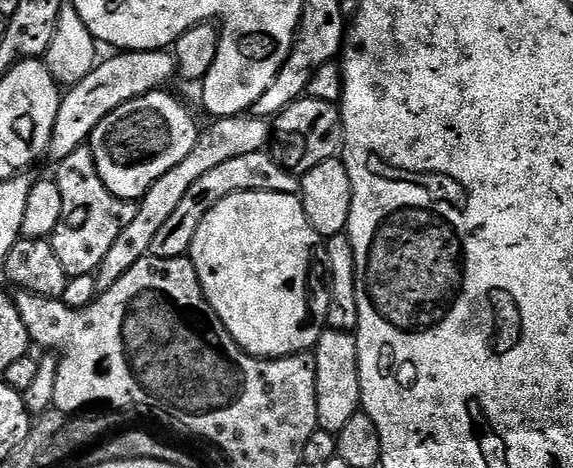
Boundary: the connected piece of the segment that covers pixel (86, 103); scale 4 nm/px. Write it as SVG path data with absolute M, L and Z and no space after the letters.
M158 50L156 52L127 52L118 51L117 56L110 60L102 59L93 67L85 78L72 85L62 95L59 114L55 118L55 130L51 134L49 143L48 159L59 162L67 158L67 154L75 154L88 141L95 126L111 114L119 106L131 102L135 98L145 96L149 92L164 89L165 84L172 76L175 76L175 60L168 51Z

